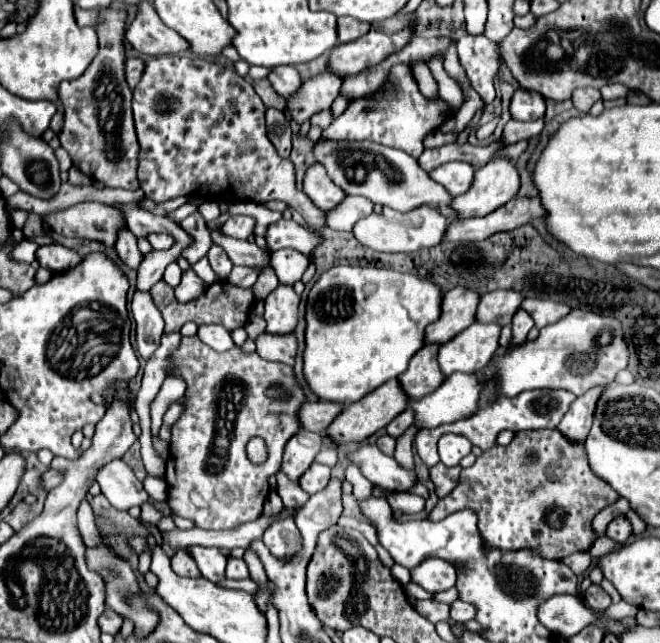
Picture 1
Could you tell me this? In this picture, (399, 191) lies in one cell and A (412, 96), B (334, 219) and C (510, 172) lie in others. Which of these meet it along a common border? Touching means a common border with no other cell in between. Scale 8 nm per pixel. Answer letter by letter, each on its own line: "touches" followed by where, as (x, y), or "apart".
A: touches (373, 142)
B: touches (361, 196)
C: touches (452, 208)

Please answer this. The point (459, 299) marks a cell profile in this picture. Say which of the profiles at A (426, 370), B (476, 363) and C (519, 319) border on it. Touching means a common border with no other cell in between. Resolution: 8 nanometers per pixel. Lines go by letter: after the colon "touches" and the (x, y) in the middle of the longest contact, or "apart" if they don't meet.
A: touches (433, 342)
B: touches (458, 332)
C: apart

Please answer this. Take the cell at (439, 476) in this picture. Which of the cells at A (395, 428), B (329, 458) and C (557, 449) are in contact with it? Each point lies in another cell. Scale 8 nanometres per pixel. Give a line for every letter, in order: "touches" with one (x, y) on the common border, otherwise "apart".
A: apart
B: apart
C: touches (455, 487)

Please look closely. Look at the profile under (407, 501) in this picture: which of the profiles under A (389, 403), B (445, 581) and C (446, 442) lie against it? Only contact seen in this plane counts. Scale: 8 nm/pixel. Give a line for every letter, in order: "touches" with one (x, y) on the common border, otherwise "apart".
A: apart
B: apart
C: apart

